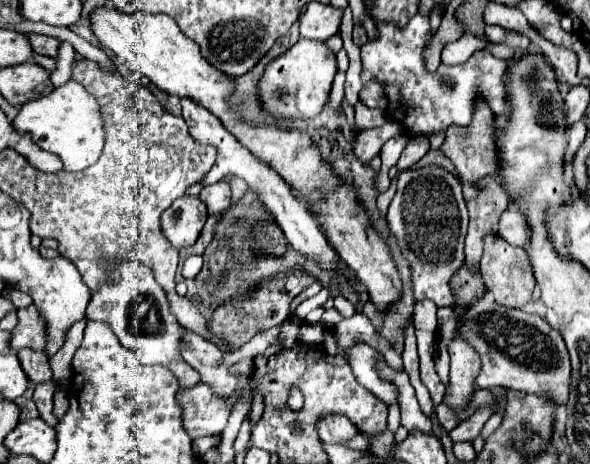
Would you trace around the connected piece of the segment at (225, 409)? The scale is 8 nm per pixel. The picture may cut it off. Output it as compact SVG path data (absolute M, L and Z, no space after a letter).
M207 383L191 389L179 389L179 407L183 407L183 427L191 439L219 435L231 417L231 409L239 401L241 391L233 391L227 399L215 395Z

